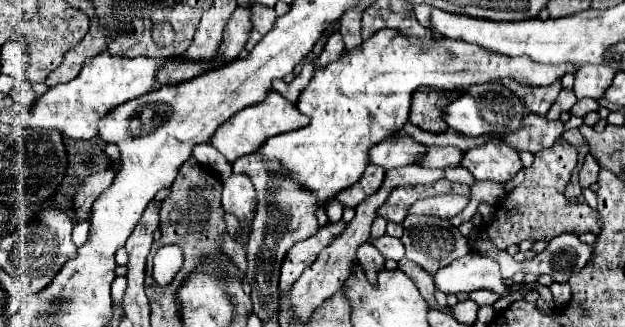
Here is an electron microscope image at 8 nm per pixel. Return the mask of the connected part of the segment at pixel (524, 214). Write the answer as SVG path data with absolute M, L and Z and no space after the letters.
M557 139L555 145L535 153L535 161L525 169L525 181L507 193L505 201L495 207L495 223L487 227L489 239L499 249L507 249L509 245L519 245L525 239L533 241L551 241L561 233L601 233L601 217L597 209L591 209L587 203L569 203L563 195L571 171L577 165L575 147L567 145L565 139Z

